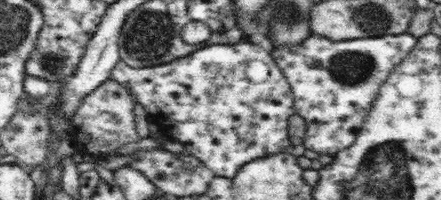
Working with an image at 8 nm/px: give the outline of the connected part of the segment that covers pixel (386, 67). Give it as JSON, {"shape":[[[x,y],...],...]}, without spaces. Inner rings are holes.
{"shape":[[[409,32],[338,42],[312,34],[298,45],[272,47],[270,54],[288,79],[294,112],[306,121],[305,148],[319,155],[336,155],[352,146],[381,86],[418,41]]]}

